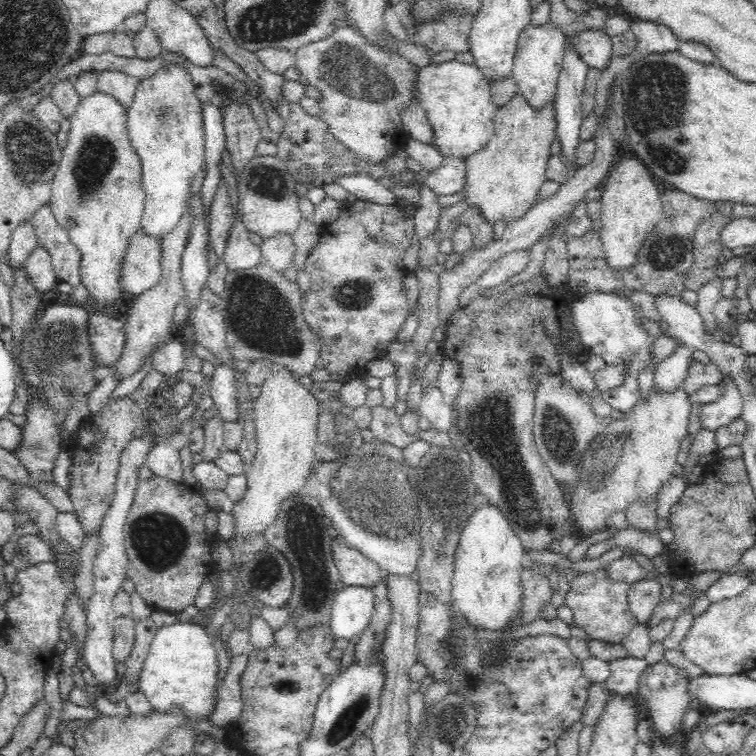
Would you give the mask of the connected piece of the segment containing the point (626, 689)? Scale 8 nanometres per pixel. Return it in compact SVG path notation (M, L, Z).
M626 656L626 658L615 658L609 662L610 675L604 681L608 692L634 694L638 691L638 678L647 667L644 658Z

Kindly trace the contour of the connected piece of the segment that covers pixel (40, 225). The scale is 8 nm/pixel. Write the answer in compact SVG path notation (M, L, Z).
M47 204L38 208L30 223L35 230L37 246L43 246L50 255L56 280L72 287L81 284L80 251L67 232L58 226L51 208Z

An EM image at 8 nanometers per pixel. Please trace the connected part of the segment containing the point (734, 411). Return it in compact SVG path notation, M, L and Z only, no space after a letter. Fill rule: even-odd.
M723 376L722 393L714 402L703 404L701 416L703 427L716 430L719 426L724 426L732 420L741 416L743 409L743 398L738 387L728 376Z

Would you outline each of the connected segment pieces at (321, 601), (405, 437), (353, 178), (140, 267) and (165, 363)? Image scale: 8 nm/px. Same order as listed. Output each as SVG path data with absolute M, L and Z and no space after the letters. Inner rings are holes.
M302 492L282 504L277 520L265 533L266 541L288 561L293 576L293 589L288 602L276 608L266 606L260 610L260 616L273 632L292 623L299 633L312 626L326 625L331 620L334 596L338 591L336 582L340 580L340 575L331 550L333 538L328 535L327 526L328 521L320 504Z
M380 405L372 408L371 411L372 422L369 429L373 438L379 440L380 443L393 444L402 448L410 442L410 438L414 438L412 434L402 429L399 416L393 409Z
M357 173L348 176L337 176L332 181L364 201L380 205L393 205L398 200L398 192L387 189L385 185L367 174Z
M138 230L124 256L124 267L120 281L126 294L142 296L162 280L162 247L158 241Z
M177 337L157 346L150 356L150 366L162 376L180 369L201 372L202 360L197 355L187 354Z

